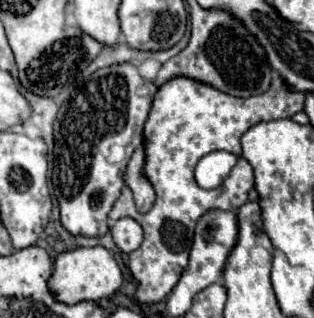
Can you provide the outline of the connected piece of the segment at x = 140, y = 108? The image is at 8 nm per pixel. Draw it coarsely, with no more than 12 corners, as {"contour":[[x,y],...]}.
{"contour":[[82,78],[54,122],[70,234],[102,236],[158,86]]}

